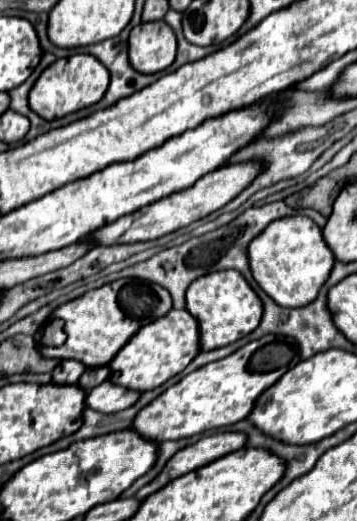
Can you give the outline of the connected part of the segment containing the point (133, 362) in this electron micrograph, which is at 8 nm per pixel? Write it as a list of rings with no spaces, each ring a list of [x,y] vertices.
[[[171,309],[167,315],[141,327],[123,349],[111,359],[109,381],[133,391],[149,391],[163,385],[169,377],[181,373],[199,353],[197,321],[187,311]]]

